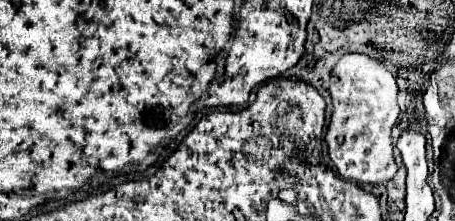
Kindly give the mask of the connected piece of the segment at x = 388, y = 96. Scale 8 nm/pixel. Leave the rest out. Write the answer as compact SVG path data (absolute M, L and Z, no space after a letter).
M345 54L331 71L330 95L333 111L325 131L329 159L339 175L355 183L387 183L397 173L393 159L391 127L397 123L397 83L391 71L375 57Z

